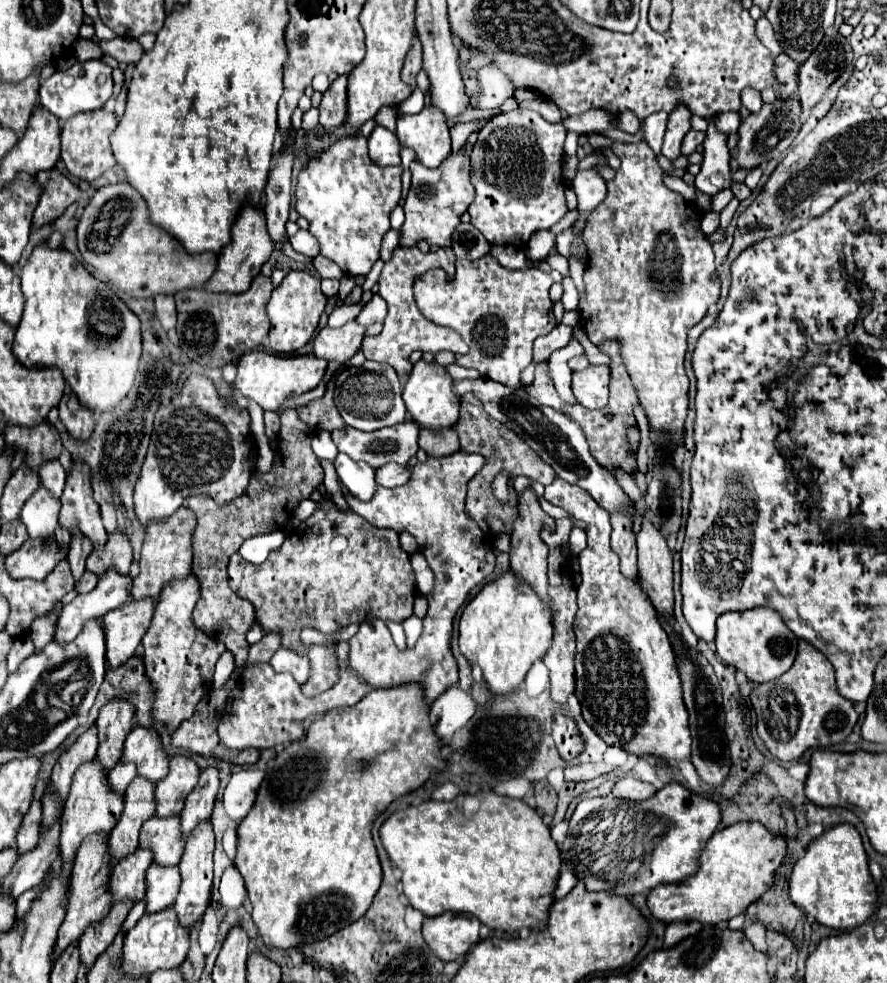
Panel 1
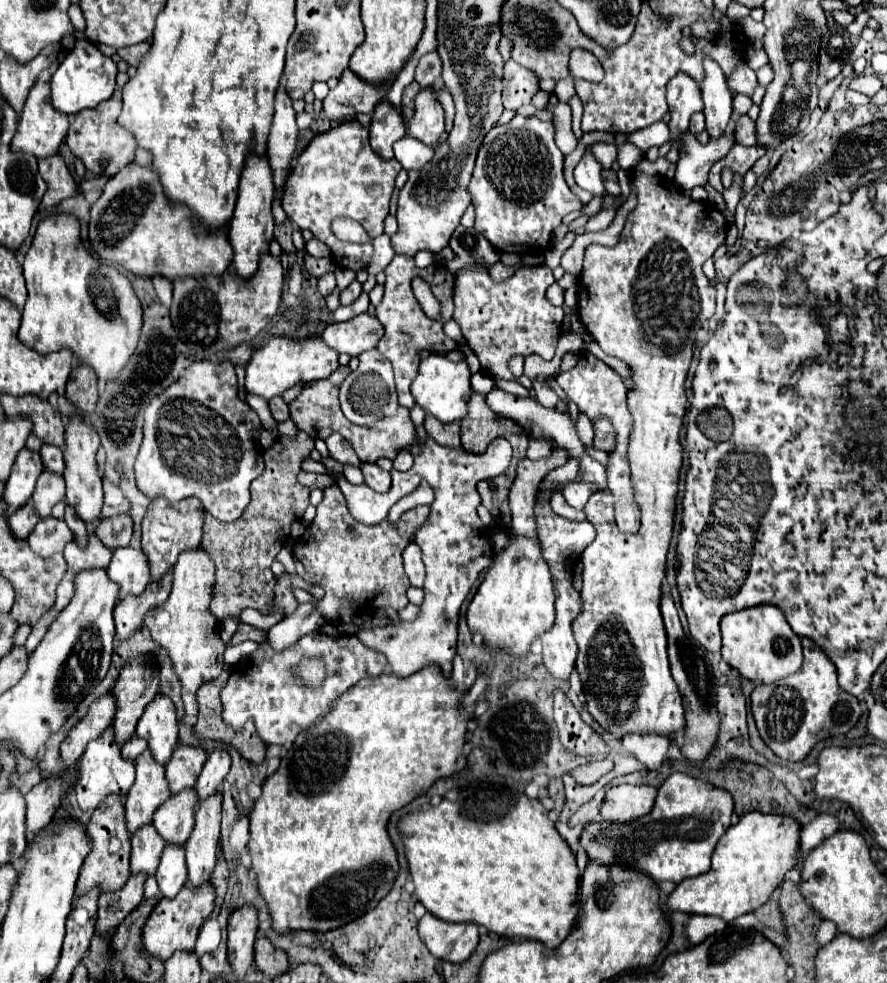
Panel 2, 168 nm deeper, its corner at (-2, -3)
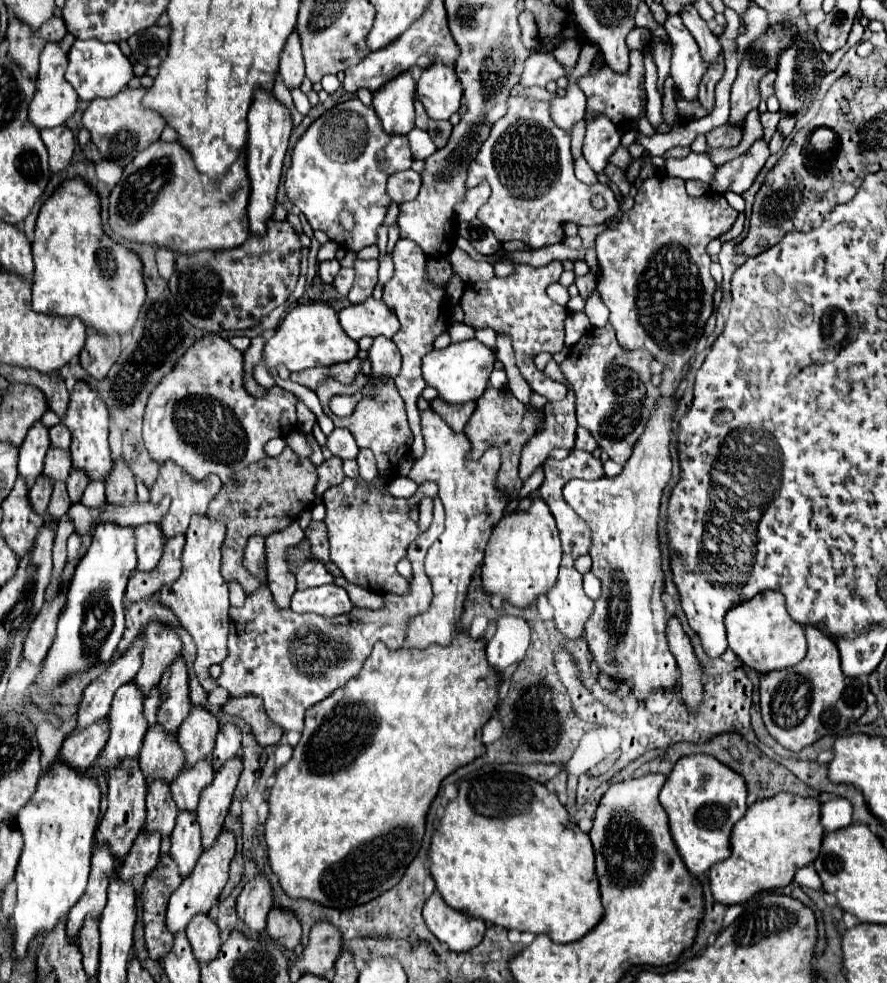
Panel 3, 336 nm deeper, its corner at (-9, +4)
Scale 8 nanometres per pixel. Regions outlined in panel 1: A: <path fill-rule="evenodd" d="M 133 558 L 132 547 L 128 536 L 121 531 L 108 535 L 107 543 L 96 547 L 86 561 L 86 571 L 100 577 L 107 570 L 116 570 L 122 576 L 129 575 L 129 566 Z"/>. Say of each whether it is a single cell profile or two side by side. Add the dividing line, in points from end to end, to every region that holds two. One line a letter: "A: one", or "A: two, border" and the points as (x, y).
A: one

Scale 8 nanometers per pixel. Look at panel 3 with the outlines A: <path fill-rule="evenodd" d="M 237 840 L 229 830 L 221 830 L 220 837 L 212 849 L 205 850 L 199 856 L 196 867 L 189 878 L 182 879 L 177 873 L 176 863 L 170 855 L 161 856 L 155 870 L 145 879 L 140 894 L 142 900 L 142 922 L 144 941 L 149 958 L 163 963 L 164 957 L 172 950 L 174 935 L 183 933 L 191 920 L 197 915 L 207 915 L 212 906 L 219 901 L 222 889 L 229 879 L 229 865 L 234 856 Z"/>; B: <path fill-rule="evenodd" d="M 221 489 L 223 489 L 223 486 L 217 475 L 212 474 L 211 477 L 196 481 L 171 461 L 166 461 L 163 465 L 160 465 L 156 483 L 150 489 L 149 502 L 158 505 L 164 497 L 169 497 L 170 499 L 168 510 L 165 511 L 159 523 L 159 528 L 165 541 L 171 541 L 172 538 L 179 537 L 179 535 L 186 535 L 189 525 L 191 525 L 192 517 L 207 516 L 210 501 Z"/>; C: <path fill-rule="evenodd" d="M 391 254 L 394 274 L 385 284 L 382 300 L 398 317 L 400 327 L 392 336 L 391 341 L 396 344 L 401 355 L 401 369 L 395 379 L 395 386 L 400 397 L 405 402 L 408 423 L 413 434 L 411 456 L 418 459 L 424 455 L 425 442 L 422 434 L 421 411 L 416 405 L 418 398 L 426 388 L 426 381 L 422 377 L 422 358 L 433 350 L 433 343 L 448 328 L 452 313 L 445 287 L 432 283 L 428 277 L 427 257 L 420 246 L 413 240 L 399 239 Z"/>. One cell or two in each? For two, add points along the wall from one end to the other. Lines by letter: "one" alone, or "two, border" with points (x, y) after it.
A: two, border (182, 879), (169, 896), (164, 915), (164, 925), (173, 935)
B: one
C: one

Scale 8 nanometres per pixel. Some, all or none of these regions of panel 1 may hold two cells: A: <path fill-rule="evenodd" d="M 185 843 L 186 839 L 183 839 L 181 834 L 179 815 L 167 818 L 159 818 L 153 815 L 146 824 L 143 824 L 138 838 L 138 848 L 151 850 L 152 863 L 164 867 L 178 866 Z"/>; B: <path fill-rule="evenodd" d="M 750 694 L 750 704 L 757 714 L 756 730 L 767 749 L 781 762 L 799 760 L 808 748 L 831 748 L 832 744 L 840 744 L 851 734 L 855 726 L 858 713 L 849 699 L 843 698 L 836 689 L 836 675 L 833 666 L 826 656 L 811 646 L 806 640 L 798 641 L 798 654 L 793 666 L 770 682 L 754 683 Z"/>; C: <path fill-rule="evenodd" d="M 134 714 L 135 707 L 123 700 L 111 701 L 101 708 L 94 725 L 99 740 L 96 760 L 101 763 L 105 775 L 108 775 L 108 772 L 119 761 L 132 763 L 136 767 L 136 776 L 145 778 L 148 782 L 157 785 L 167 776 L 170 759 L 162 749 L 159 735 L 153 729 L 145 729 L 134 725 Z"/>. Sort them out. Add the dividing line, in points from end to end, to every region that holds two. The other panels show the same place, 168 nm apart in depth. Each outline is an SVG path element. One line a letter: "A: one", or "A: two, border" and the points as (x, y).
A: one
B: one
C: two, border (134, 725), (125, 736), (120, 760)

